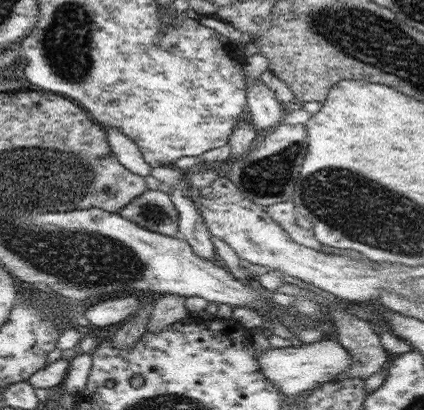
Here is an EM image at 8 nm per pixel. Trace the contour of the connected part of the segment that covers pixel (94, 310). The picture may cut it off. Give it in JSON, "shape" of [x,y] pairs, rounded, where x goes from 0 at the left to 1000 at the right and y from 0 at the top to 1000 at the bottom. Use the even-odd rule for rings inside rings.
{"shape":[[[309,717],[297,724],[252,729],[252,734],[238,734],[229,744],[215,744],[200,759],[198,771],[215,793],[255,798],[283,783],[300,783],[328,759],[328,751],[335,751],[335,741],[318,717]]]}

